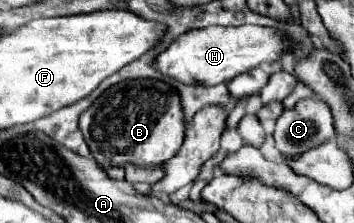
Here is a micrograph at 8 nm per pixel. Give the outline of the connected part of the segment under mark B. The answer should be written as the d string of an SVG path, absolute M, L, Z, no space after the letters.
M152 79L122 81L112 85L80 115L80 131L100 167L124 167L132 163L148 169L164 165L180 149L184 129L186 123L184 115L180 115L176 89L164 81Z

